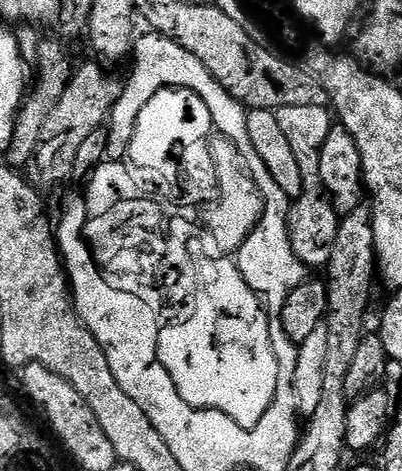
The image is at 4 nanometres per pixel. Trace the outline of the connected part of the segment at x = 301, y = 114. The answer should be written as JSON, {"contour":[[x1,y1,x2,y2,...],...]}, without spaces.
{"contour":[[321,103,278,107,276,112,279,125,283,125,283,133,287,133,287,141,291,141,291,149,299,161,299,171,303,173,303,193,298,199,292,200,292,211,289,214,293,250,305,265,324,268,335,249,341,225,341,219,333,208,333,202,329,200,319,171,323,141,327,141,327,133,331,133,335,119,330,108]]}

